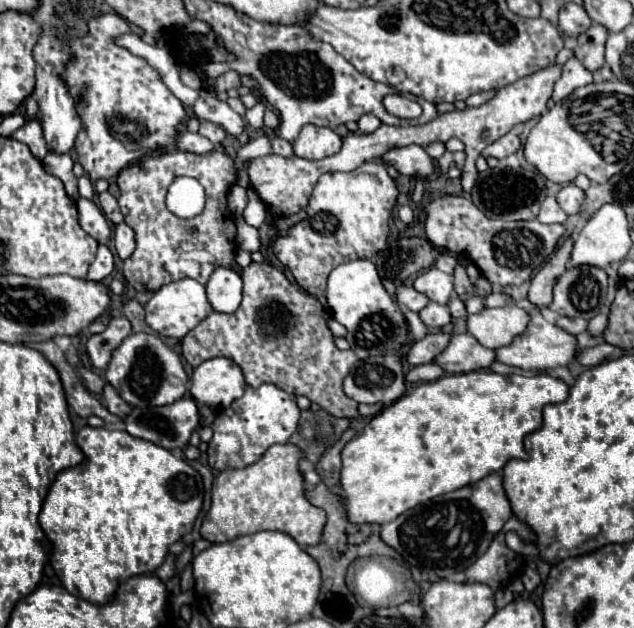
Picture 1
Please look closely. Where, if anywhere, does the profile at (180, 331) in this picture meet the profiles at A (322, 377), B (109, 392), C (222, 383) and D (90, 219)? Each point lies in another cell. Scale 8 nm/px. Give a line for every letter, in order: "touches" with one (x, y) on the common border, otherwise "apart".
A: touches (194, 327)
B: apart
C: apart
D: apart

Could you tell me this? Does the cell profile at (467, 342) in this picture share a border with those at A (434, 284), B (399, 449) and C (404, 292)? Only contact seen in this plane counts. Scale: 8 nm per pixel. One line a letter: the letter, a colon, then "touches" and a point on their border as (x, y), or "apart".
A: apart
B: touches (467, 371)
C: apart

